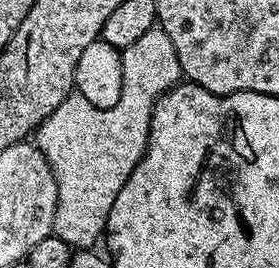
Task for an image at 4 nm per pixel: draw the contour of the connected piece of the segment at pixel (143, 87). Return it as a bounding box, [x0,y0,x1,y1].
[35,25,183,249]

